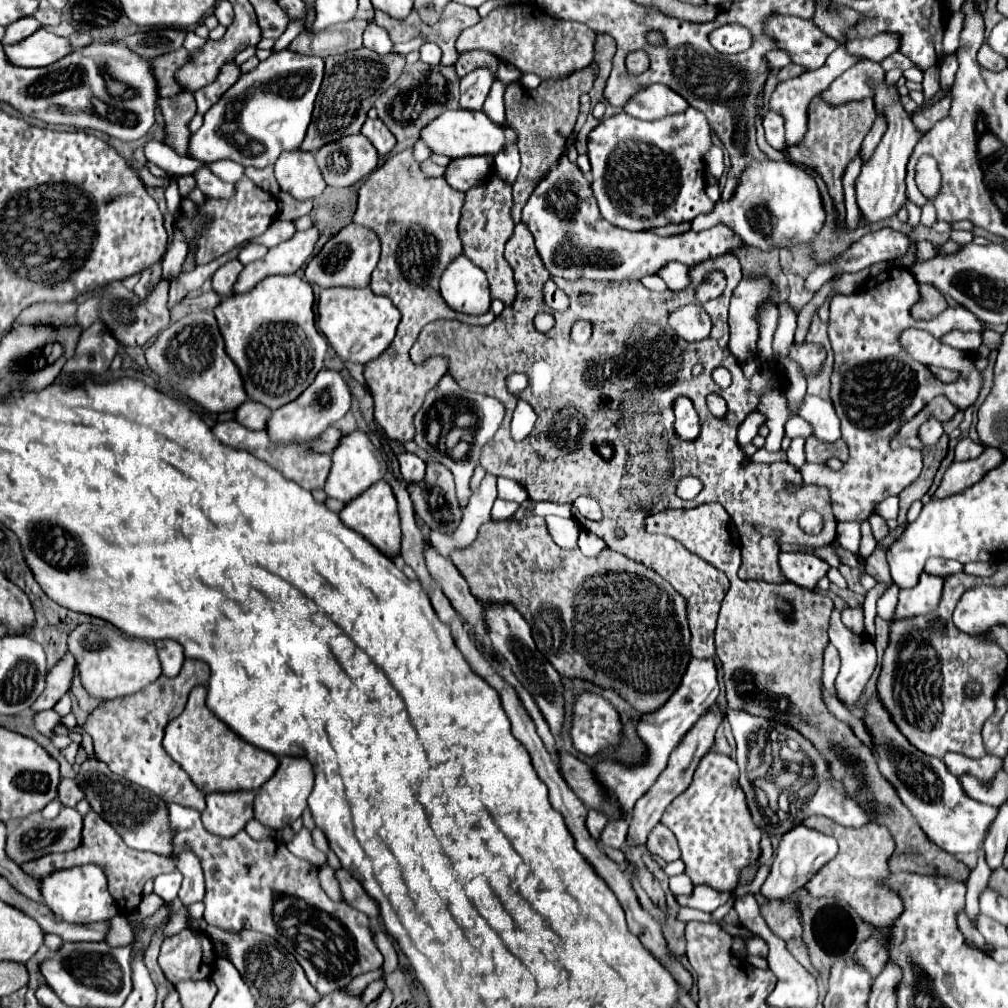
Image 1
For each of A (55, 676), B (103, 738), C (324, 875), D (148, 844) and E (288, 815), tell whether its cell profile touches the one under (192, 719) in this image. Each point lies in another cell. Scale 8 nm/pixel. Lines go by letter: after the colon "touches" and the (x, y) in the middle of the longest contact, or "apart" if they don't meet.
A: apart
B: touches (168, 753)
C: apart
D: apart
E: touches (271, 776)

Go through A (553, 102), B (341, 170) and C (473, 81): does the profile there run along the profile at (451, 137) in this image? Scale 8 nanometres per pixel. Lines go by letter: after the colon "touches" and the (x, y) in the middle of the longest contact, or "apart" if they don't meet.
A: touches (513, 131)
B: apart
C: touches (470, 109)

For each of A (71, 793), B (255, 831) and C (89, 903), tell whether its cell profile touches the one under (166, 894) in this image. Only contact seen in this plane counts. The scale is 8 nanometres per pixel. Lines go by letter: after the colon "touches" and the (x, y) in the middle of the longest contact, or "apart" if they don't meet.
A: apart
B: apart
C: apart

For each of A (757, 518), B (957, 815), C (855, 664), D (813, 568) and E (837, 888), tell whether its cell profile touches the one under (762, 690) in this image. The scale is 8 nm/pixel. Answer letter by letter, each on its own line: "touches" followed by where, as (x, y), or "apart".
A: touches (717, 618)
B: touches (928, 837)
C: touches (828, 625)
D: touches (800, 586)
E: touches (893, 841)

